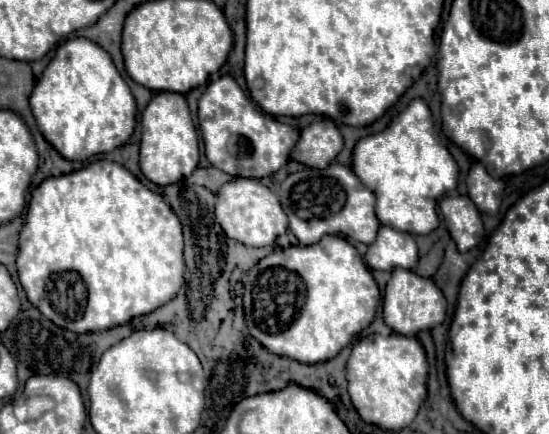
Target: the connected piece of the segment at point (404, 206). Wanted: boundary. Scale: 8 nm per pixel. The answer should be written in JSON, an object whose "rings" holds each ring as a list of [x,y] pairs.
{"rings":[[[412,99],[384,131],[360,139],[354,147],[352,169],[376,193],[380,223],[412,235],[426,235],[438,227],[436,203],[458,183],[458,165],[440,143],[432,113],[422,99]]]}

